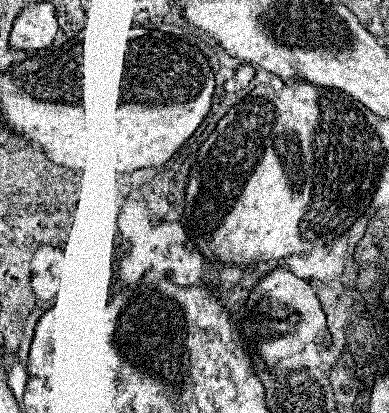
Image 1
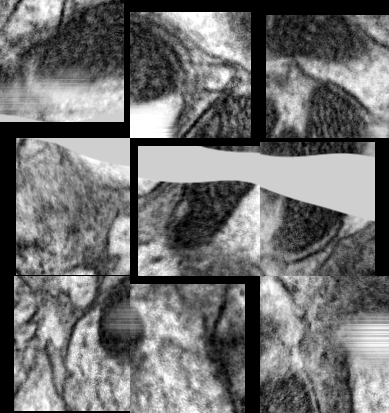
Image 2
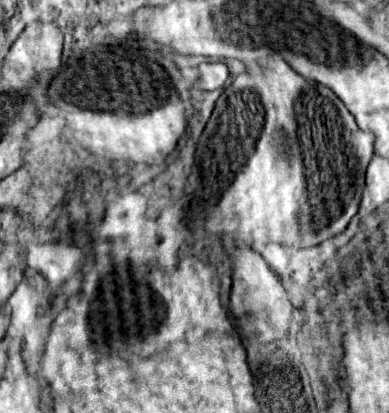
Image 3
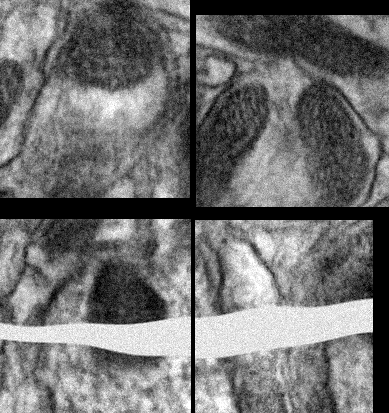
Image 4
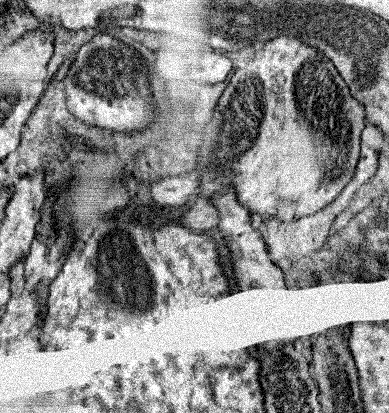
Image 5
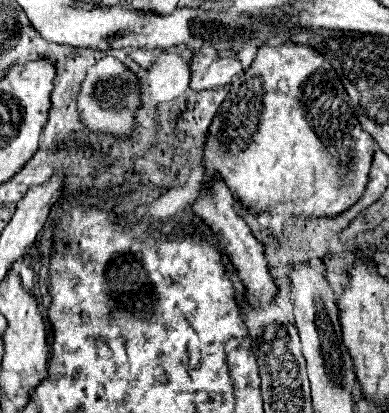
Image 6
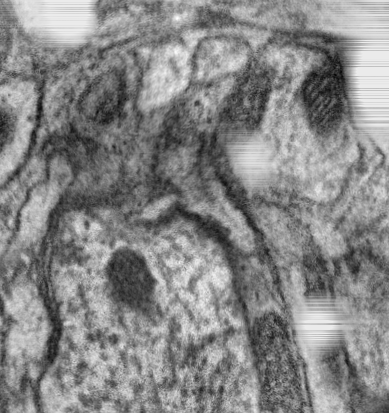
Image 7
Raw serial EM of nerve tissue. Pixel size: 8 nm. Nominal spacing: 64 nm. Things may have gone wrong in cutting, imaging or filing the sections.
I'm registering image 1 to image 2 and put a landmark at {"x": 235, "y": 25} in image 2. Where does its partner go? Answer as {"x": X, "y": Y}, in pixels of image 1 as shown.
{"x": 249, "y": 23}

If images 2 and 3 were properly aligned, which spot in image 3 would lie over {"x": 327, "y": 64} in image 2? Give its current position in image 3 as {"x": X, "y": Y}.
{"x": 317, "y": 65}

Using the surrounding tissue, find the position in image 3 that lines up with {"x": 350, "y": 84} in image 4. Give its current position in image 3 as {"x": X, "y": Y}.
{"x": 343, "y": 81}

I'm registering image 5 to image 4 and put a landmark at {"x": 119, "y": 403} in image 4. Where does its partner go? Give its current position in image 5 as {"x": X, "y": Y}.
{"x": 123, "y": 386}

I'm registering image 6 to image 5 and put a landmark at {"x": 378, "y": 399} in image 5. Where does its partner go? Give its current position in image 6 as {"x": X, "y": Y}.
{"x": 369, "y": 378}

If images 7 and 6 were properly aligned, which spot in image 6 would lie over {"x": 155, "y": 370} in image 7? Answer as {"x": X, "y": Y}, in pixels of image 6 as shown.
{"x": 145, "y": 368}

